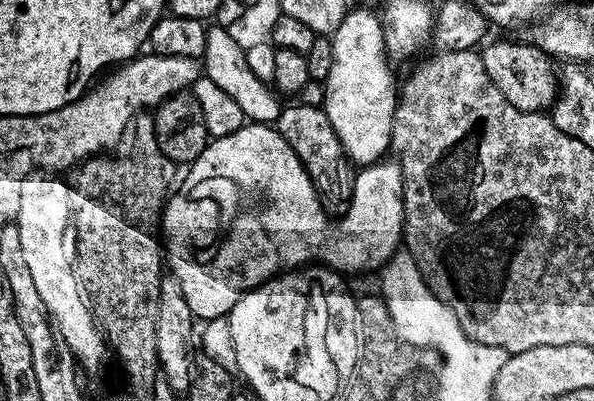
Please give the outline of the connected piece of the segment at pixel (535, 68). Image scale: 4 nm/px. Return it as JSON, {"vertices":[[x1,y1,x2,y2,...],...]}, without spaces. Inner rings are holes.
{"vertices":[[493,39,484,42,481,47,485,73,489,73,493,85,505,93,505,101,509,101,509,105,522,111,546,112,557,94,556,64,551,64,554,62,547,52,530,41,518,43,515,39]]}

